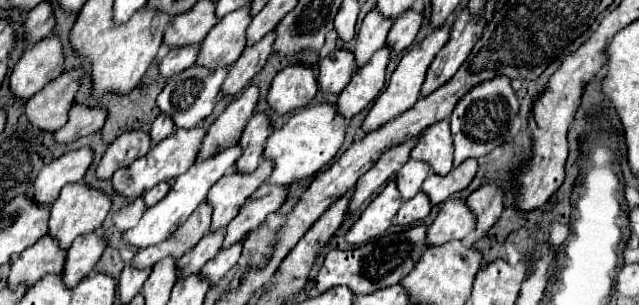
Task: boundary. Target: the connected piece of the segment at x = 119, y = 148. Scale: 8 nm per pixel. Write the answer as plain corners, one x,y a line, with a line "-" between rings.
144,130
124,132
120,138
116,138
108,146
108,150
106,150
106,154
104,154
104,158
96,170
96,176
102,180
112,178
112,174
118,168
130,166
136,158
146,156
150,148
152,148
152,140
150,140
148,132
144,132

